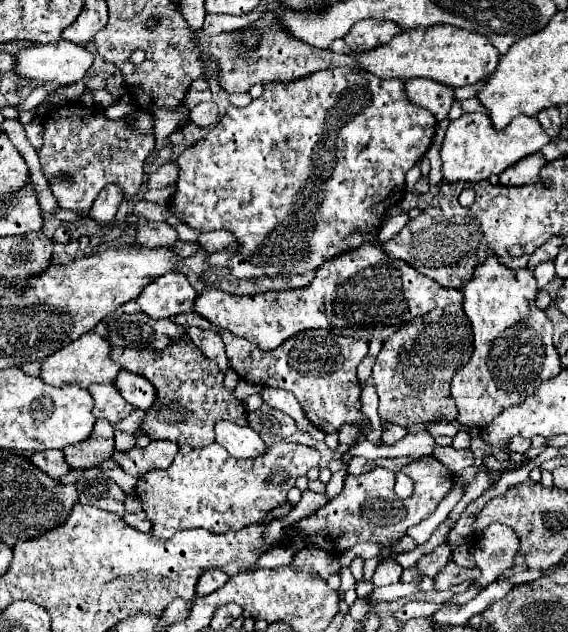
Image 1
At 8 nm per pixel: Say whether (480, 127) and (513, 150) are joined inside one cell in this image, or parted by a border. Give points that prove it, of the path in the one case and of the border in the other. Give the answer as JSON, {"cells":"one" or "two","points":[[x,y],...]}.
{"cells":"one","points":[[492,147]]}

